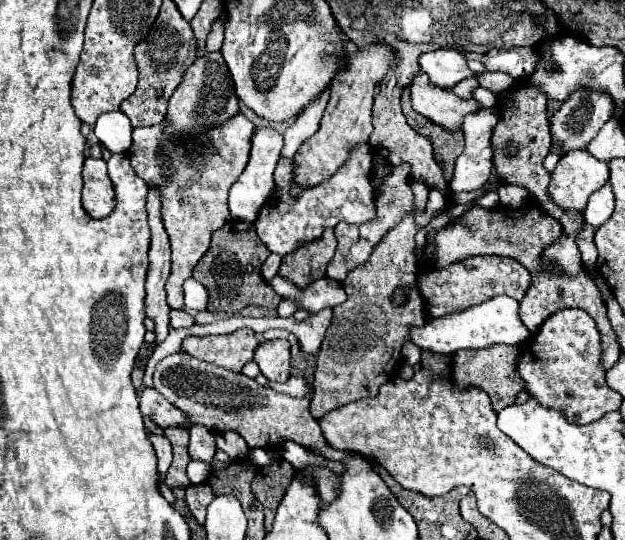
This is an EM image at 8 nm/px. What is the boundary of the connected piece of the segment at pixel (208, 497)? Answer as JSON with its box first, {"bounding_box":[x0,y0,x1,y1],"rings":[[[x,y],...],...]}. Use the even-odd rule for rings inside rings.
{"bounding_box":[185,482,215,524],"rings":[[[207,482],[185,488],[185,502],[199,524],[205,522],[205,510],[213,498],[215,498],[215,494],[211,492],[211,486]]]}

